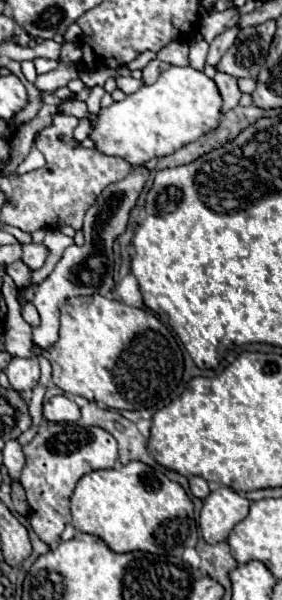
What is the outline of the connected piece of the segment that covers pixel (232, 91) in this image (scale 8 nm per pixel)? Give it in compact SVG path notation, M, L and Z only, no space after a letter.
M217 71L213 79L215 79L215 83L221 91L221 97L223 97L223 113L227 113L231 107L237 107L241 95L243 95L237 85L237 79L229 77L227 73L221 73L221 71Z

